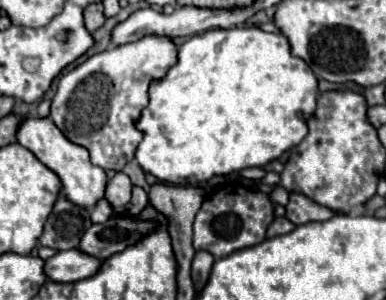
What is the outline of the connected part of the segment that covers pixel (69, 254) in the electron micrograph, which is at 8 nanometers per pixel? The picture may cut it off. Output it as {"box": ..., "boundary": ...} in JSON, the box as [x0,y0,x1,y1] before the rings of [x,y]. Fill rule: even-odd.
{"box":[46,249,102,283],"boundary":[[[80,249],[58,251],[46,261],[46,275],[56,283],[72,283],[92,277],[102,267],[102,259],[92,257]]]}

